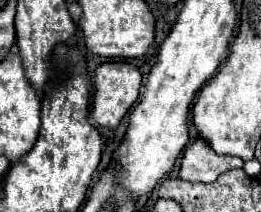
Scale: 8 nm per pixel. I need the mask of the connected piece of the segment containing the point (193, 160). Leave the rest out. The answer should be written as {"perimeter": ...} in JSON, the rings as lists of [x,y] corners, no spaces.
{"perimeter":[[[198,139],[192,143],[182,159],[180,177],[186,181],[200,181],[200,183],[212,183],[218,179],[218,175],[242,167],[244,161],[240,157],[232,155],[218,155],[214,149],[204,141]]]}

